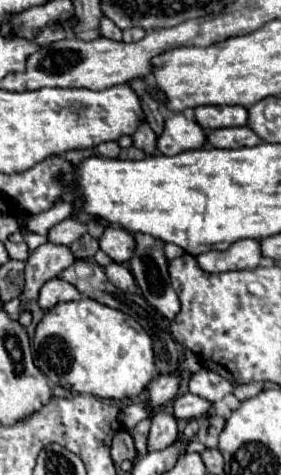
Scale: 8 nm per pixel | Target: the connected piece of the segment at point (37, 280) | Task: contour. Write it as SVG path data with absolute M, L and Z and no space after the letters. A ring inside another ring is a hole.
M45 243L35 249L35 253L27 259L25 267L25 289L21 291L23 307L29 309L29 303L37 299L39 289L45 281L57 277L63 269L75 263L75 257L69 247L57 243Z

